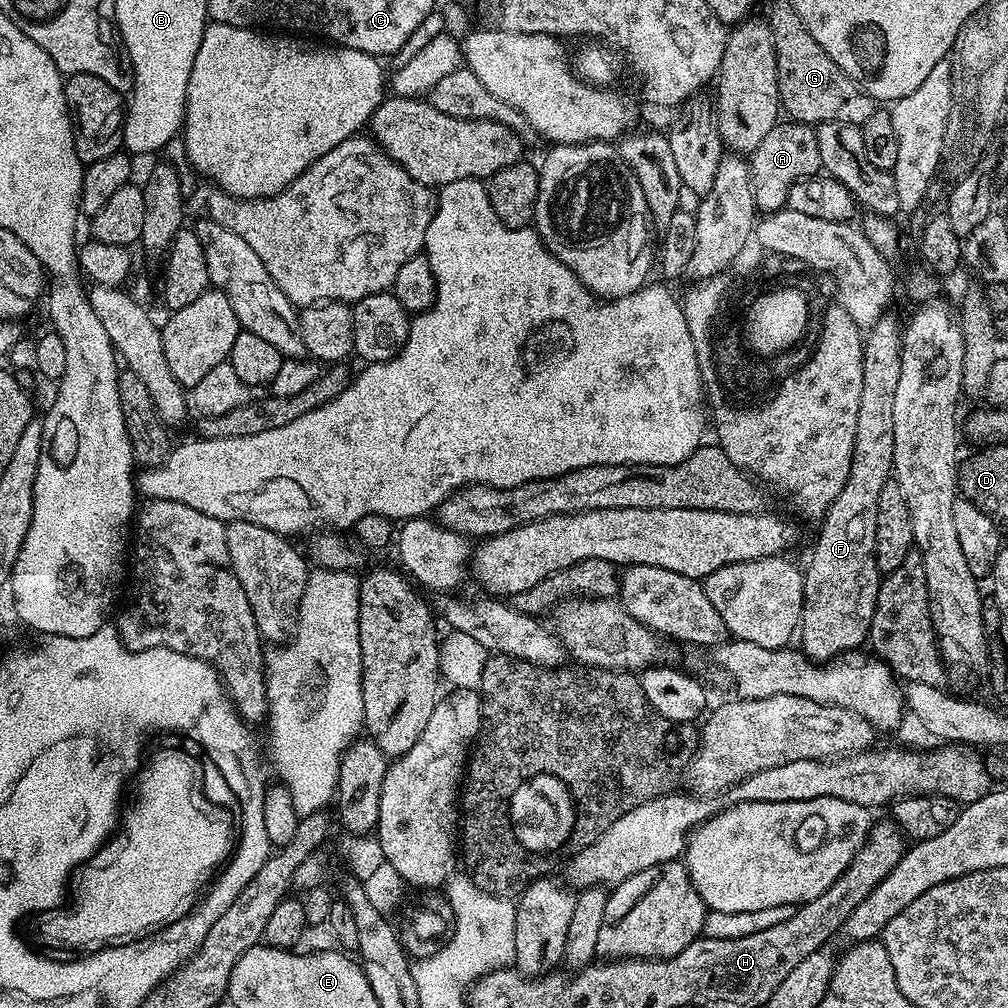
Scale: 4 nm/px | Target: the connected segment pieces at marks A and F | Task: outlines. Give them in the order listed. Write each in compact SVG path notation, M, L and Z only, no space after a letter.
M778 122L766 138L750 154L752 189L756 207L761 213L779 212L788 202L790 190L799 180L806 180L821 171L818 138L813 125L799 122Z
M892 314L880 316L864 336L862 398L858 398L858 426L854 454L850 458L850 474L846 474L846 486L842 486L842 494L832 500L824 519L819 521L820 533L816 536L816 545L812 548L812 557L804 572L804 605L800 615L798 644L800 640L799 647L809 660L827 662L843 652L857 651L860 643L868 640L868 632L872 628L882 579L876 565L878 498L882 494L882 486L886 486L886 482L894 476L894 393L898 390L898 378L902 378L903 345L901 321L896 321Z

